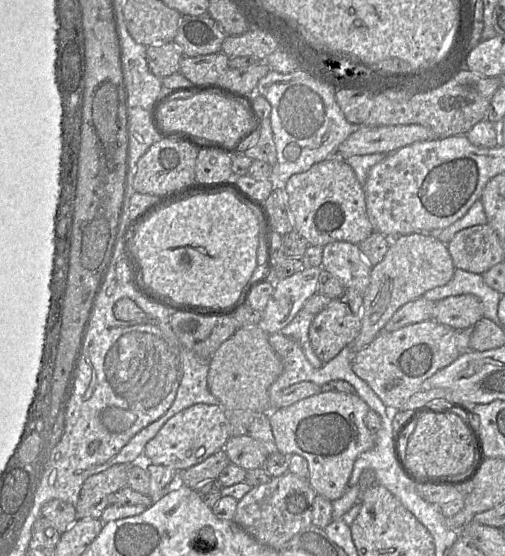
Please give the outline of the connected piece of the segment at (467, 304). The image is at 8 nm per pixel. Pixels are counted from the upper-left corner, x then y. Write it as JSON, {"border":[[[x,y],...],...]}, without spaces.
{"border":[[[472,294],[446,297],[436,302],[433,313],[433,320],[455,330],[471,330],[483,317],[483,304]]]}

